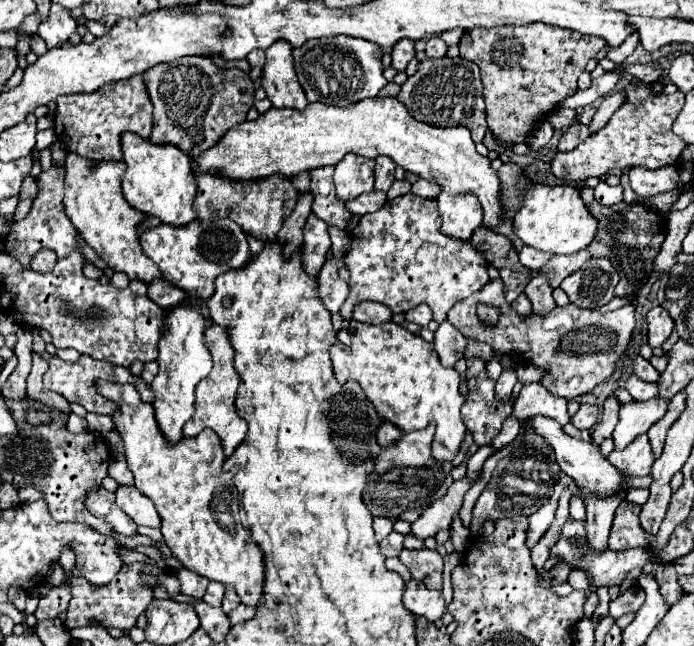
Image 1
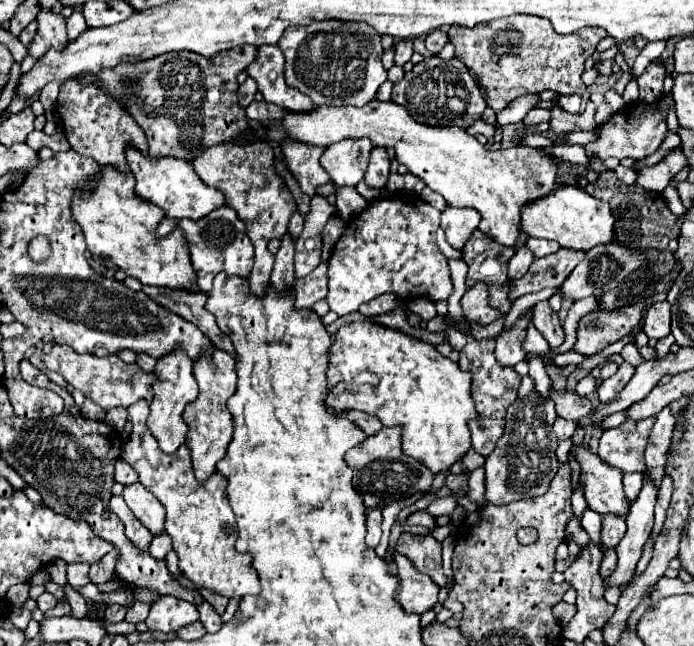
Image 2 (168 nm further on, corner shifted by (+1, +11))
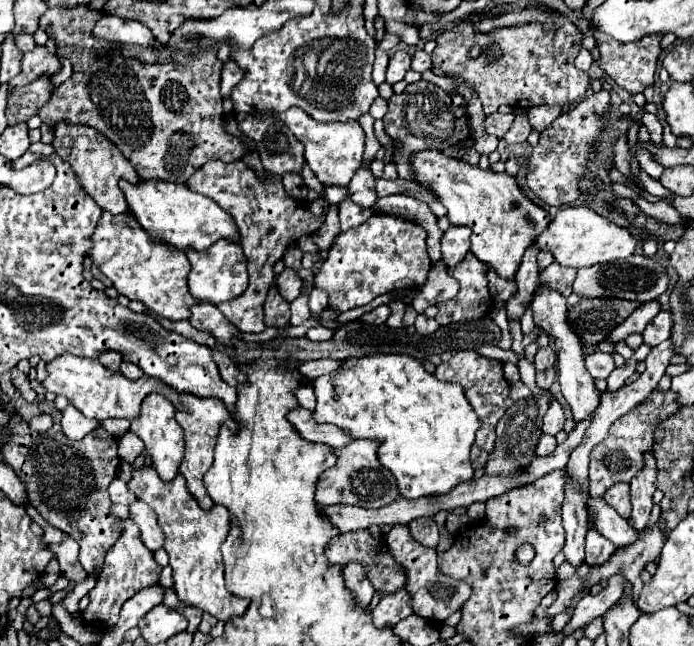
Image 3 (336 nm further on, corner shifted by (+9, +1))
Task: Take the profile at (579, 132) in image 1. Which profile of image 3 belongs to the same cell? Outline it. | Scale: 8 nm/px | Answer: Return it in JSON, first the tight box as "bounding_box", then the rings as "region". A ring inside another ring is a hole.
{"bounding_box":[528,105,562,131],"region":[[[540,105],[540,107],[532,107],[528,111],[528,119],[532,123],[532,127],[536,131],[544,131],[548,129],[562,113],[562,107],[552,107],[552,105]]]}

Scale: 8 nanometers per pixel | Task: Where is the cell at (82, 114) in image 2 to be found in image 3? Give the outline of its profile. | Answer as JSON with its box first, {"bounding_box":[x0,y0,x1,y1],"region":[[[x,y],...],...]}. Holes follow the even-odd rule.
{"bounding_box":[52,123,140,215],"region":[[[58,123],[54,127],[52,147],[66,163],[72,165],[72,169],[80,177],[84,189],[88,191],[88,195],[92,195],[92,199],[104,211],[110,211],[112,215],[128,211],[128,205],[126,205],[124,193],[118,187],[118,181],[126,179],[130,183],[138,183],[140,177],[136,175],[136,169],[132,167],[132,163],[128,163],[128,159],[124,159],[124,155],[120,155],[120,149],[116,149],[114,143],[108,143],[108,139],[104,139],[104,135],[100,135],[100,131],[96,131],[94,127],[88,127],[88,125],[78,125],[78,123]]]}

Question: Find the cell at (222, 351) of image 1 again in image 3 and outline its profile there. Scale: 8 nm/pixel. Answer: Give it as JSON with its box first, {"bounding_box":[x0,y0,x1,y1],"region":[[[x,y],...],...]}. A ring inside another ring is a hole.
{"bounding_box":[176,393,238,509],"region":[[[180,393],[180,401],[186,407],[186,411],[176,411],[176,421],[186,431],[184,433],[186,451],[184,451],[184,459],[180,463],[180,473],[186,477],[186,487],[192,493],[192,497],[200,503],[200,507],[202,509],[210,509],[212,501],[206,495],[202,477],[212,467],[214,447],[216,447],[216,437],[218,437],[220,425],[228,425],[232,431],[236,431],[238,425],[232,419],[230,411],[224,407],[224,403],[220,403],[220,399],[208,399],[208,397],[196,397],[196,395],[188,395],[188,393]]]}

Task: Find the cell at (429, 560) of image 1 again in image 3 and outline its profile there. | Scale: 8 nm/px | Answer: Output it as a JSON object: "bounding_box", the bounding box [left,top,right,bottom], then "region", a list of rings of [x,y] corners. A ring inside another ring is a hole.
{"bounding_box":[386,525,472,623],"region":[[[406,525],[392,527],[386,535],[386,543],[388,543],[390,555],[396,559],[398,565],[402,565],[406,573],[406,589],[412,593],[412,607],[416,615],[422,615],[424,619],[430,619],[432,623],[442,623],[446,617],[458,611],[464,605],[464,601],[470,597],[472,593],[470,585],[464,581],[458,583],[444,577],[436,563],[436,549],[416,543]]]}

